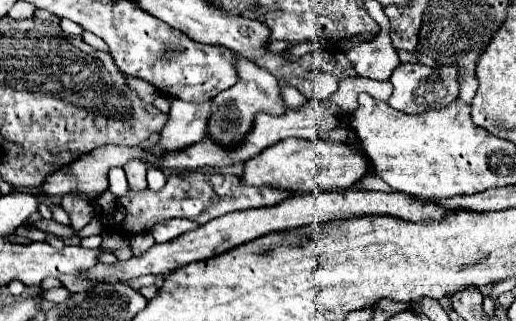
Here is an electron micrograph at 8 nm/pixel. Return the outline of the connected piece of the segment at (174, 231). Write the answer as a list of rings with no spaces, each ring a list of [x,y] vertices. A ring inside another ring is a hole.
[[[167,219],[165,223],[159,223],[157,227],[153,227],[151,235],[155,237],[157,243],[167,243],[187,231],[197,229],[197,227],[199,227],[199,223],[193,223],[189,219]]]

